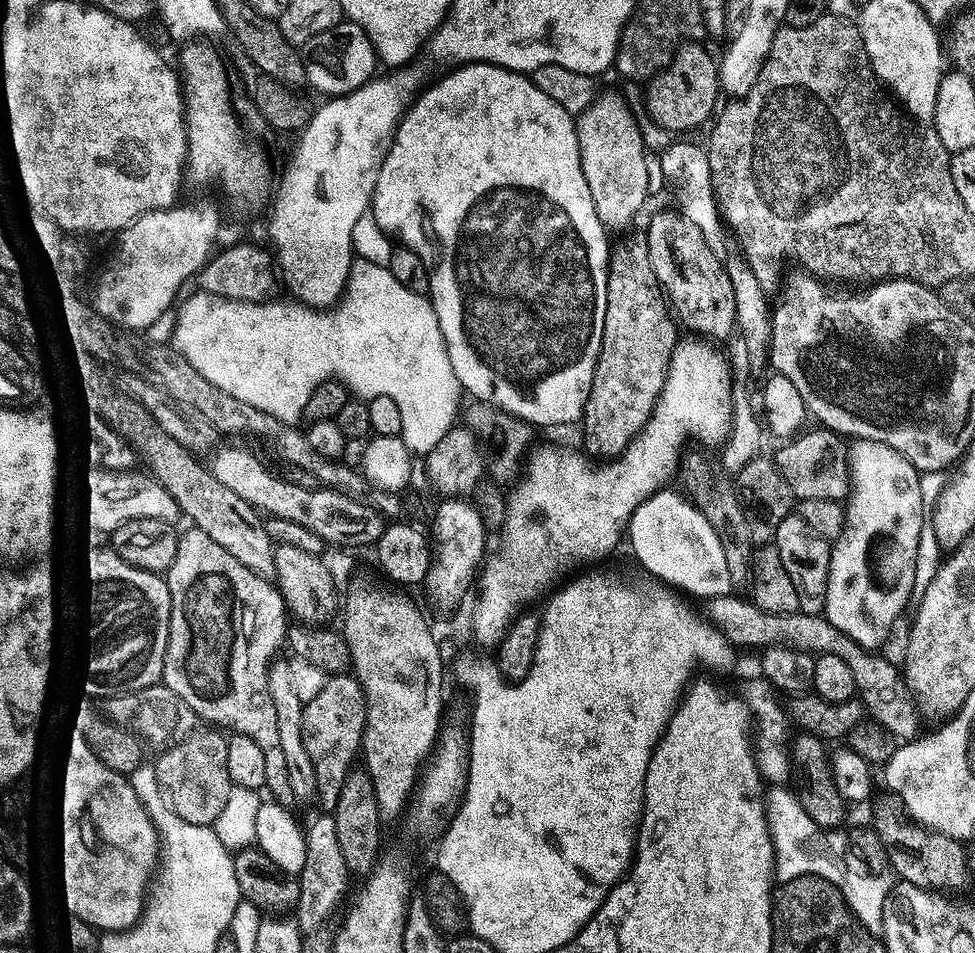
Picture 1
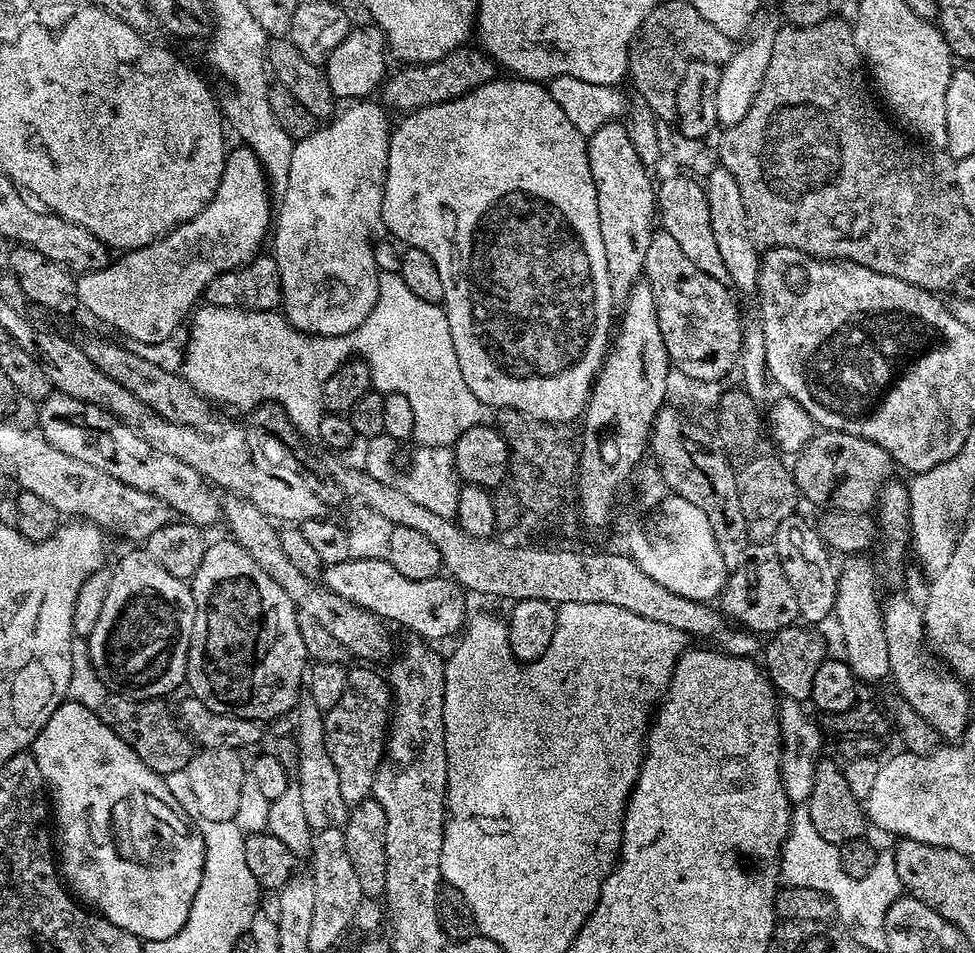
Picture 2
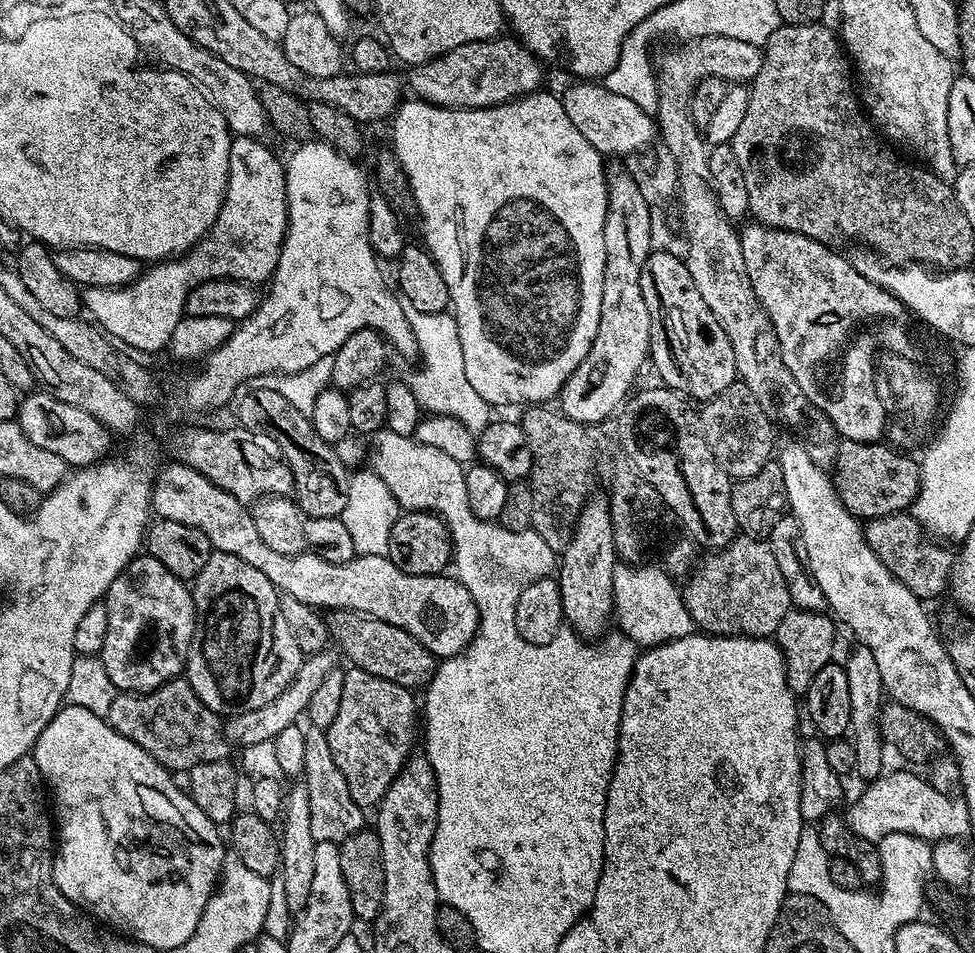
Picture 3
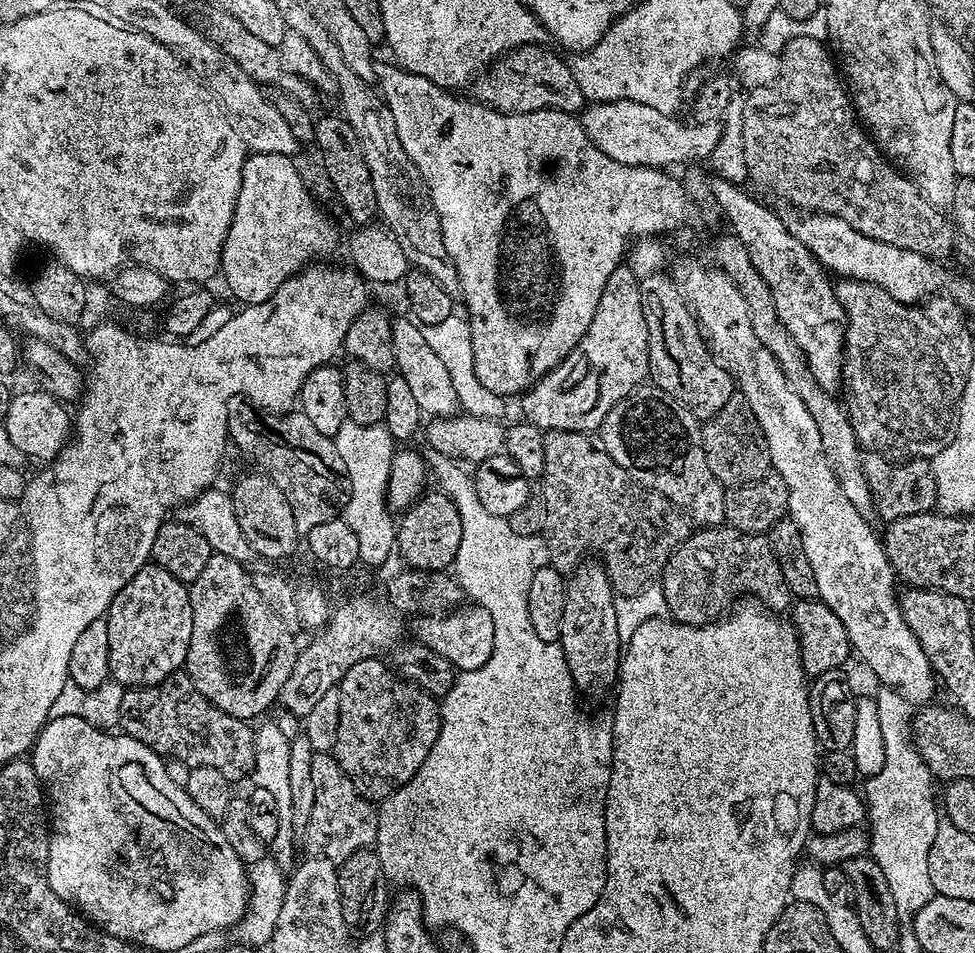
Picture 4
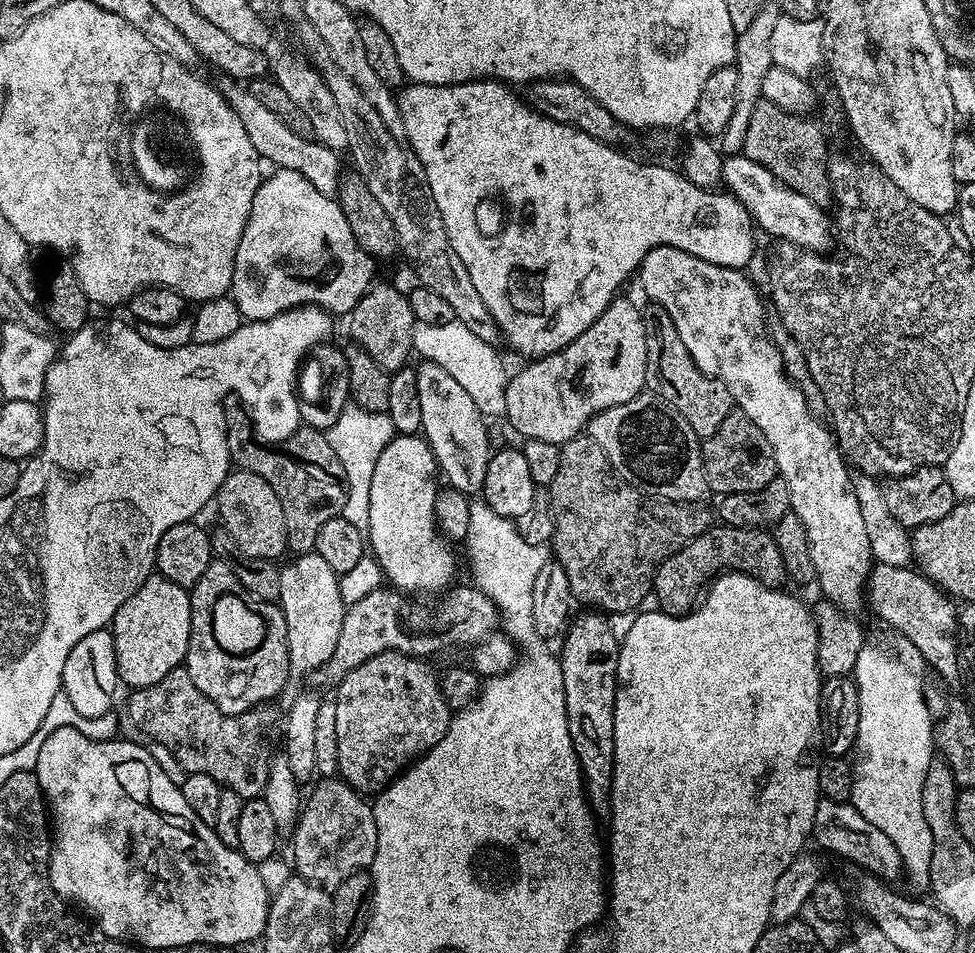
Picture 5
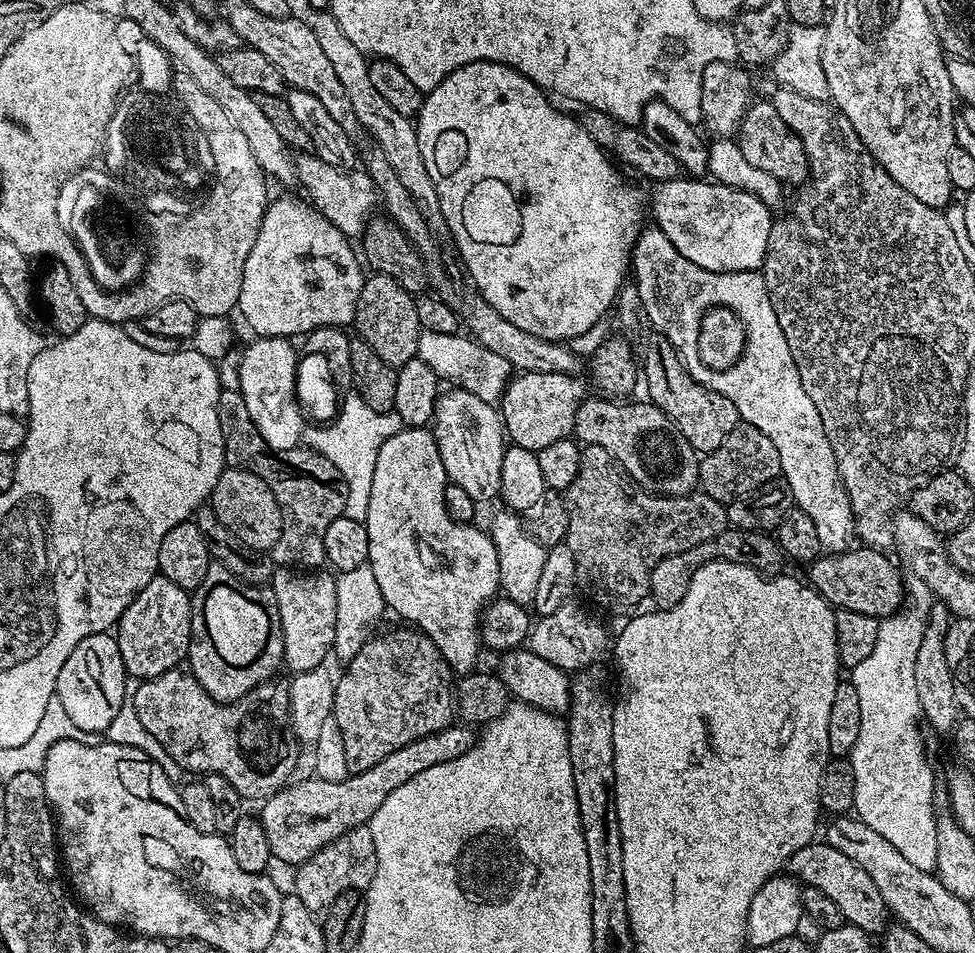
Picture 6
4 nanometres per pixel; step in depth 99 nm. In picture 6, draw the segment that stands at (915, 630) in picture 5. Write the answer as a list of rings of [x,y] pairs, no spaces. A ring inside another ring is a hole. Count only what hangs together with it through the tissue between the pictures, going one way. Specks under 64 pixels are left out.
[[[853,546],[846,552],[821,554],[807,565],[806,580],[816,593],[827,600],[833,609],[845,608],[858,614],[870,614],[877,618],[892,616],[900,611],[906,600],[906,584],[896,570],[897,565],[884,557],[879,548]]]

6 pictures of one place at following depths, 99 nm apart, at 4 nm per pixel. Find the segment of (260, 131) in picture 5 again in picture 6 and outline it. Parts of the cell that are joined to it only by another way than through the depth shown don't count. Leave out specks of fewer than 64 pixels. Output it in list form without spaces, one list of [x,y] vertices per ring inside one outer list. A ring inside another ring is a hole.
[[[300,154],[294,160],[295,179],[308,191],[311,207],[326,217],[342,234],[349,238],[363,237],[364,228],[378,208],[378,193],[374,182],[363,170],[345,170],[322,162],[315,154]]]

